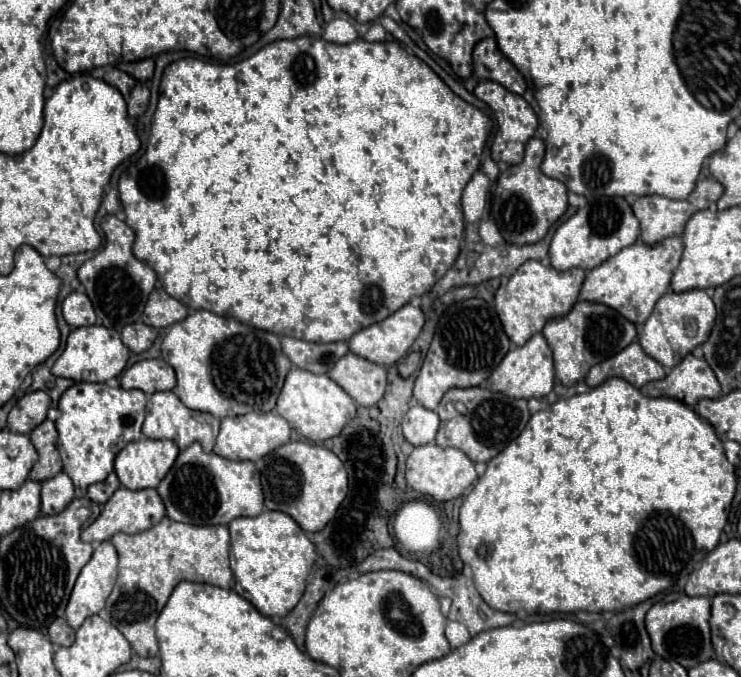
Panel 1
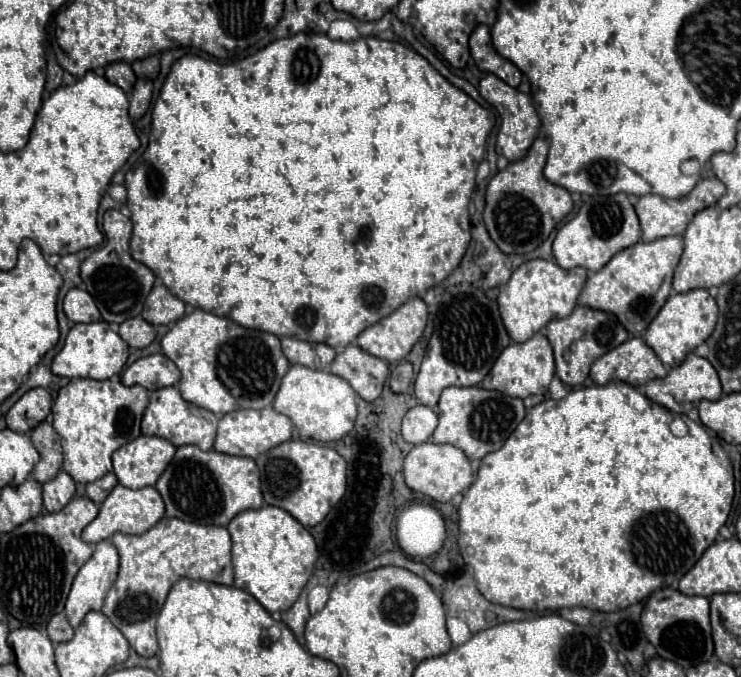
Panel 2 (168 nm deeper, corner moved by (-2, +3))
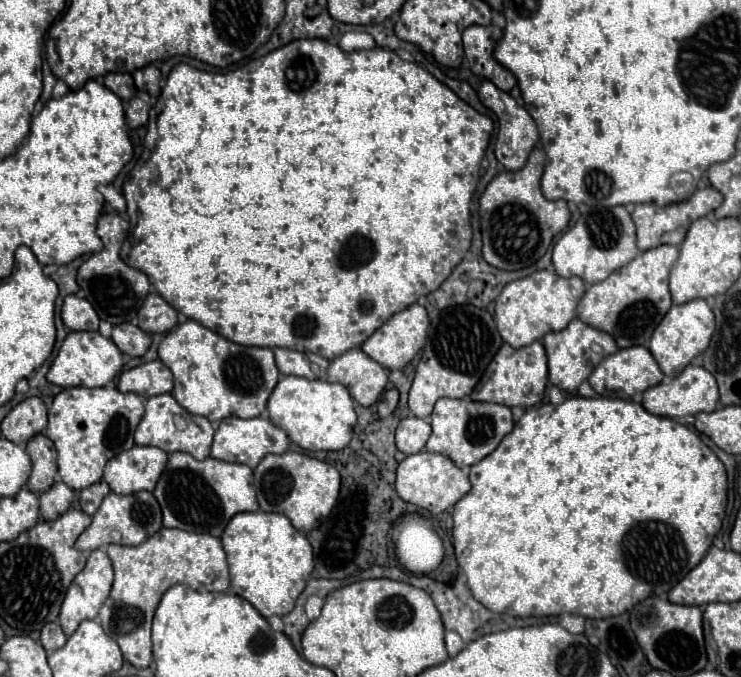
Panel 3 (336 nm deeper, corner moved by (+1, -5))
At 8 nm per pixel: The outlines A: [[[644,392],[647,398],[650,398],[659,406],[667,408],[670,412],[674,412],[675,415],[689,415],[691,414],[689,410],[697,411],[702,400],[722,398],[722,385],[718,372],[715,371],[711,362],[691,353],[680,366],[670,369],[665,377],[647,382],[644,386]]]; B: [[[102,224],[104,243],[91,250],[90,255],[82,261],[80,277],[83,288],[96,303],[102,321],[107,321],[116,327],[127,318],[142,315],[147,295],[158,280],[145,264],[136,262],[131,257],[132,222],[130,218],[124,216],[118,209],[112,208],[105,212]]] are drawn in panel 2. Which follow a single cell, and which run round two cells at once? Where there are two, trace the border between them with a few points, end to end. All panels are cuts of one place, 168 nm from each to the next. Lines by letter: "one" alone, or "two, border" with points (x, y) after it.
A: one
B: one

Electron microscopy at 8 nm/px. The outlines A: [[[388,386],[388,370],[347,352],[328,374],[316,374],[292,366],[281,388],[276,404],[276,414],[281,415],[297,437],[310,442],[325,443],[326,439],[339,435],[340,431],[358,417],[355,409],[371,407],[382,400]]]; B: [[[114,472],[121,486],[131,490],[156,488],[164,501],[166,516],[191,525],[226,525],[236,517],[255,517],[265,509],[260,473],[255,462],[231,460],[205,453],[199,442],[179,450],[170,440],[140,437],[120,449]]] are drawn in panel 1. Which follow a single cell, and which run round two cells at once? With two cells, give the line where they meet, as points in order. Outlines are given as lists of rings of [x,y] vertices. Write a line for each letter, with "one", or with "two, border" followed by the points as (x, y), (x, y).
A: two, border (328, 373), (328, 376), (355, 402), (357, 407)
B: two, border (180, 450), (169, 469), (156, 488)

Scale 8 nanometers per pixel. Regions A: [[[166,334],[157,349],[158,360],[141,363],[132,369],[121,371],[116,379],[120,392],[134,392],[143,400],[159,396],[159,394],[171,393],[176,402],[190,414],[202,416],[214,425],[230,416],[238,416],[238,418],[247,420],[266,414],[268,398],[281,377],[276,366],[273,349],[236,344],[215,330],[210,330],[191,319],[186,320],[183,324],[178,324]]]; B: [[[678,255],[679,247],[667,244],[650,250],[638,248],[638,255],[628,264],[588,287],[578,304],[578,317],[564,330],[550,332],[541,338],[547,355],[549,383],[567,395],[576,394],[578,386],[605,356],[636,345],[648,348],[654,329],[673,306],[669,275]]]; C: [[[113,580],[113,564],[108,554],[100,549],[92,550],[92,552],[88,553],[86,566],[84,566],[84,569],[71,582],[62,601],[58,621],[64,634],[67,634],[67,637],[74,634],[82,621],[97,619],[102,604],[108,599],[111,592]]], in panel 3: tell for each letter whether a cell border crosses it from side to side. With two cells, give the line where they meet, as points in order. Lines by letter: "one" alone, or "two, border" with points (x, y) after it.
A: two, border (159, 358), (173, 376), (171, 392)
B: two, border (576, 317), (593, 327), (605, 331), (619, 348)
C: one

